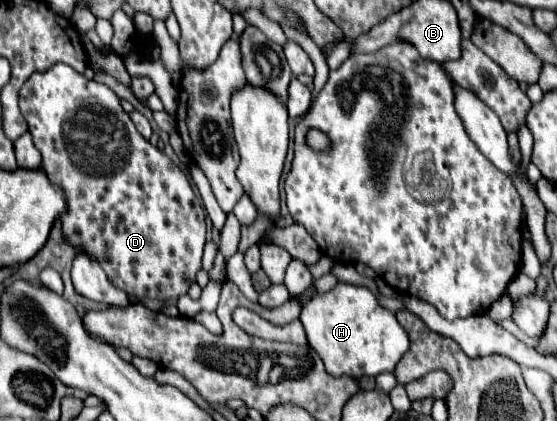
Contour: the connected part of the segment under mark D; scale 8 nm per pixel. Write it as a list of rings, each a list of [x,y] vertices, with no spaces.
[[[57,63],[47,71],[33,73],[25,81],[19,107],[35,147],[43,155],[41,169],[65,193],[67,211],[61,213],[63,239],[73,249],[99,261],[109,281],[135,301],[169,301],[185,295],[203,267],[203,247],[207,241],[205,211],[187,175],[135,129],[119,97],[105,83],[87,79],[69,65]]]

